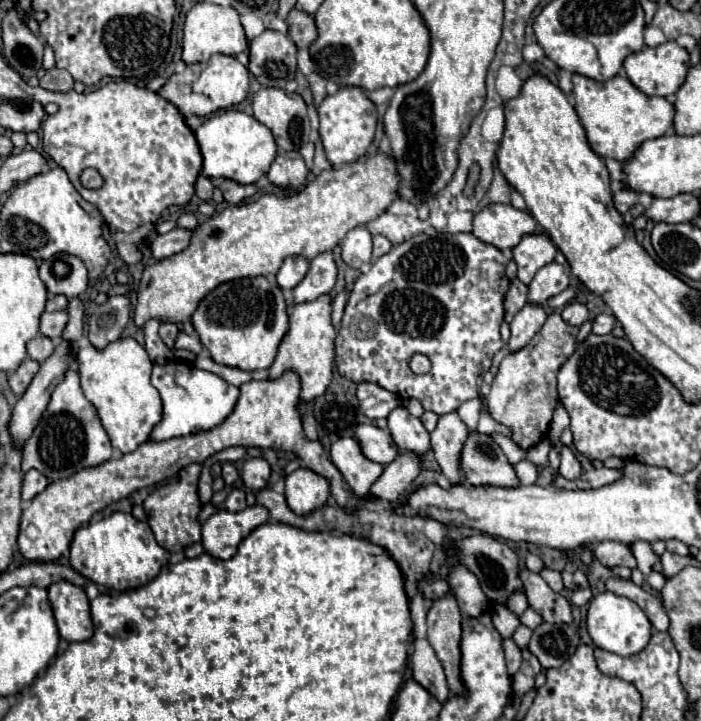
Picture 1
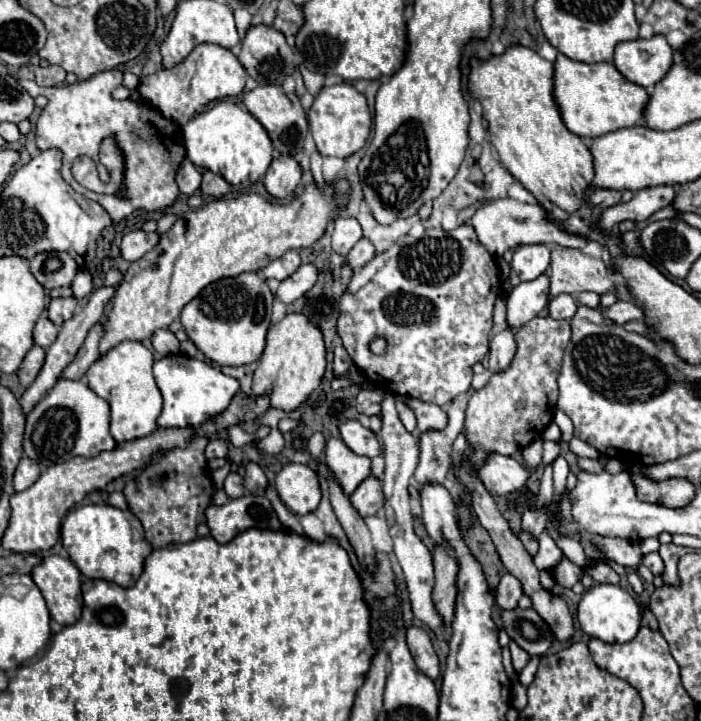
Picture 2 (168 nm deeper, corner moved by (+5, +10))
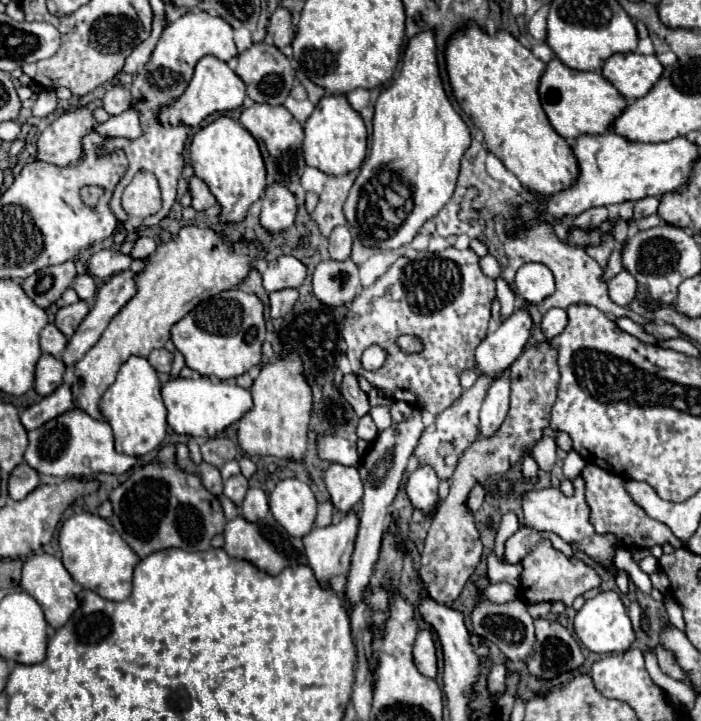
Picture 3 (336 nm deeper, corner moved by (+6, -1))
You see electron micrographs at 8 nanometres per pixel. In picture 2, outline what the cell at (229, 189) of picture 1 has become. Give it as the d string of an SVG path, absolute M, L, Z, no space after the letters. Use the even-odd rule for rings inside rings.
M203 171L203 181L201 181L201 193L203 195L223 197L229 191L231 191L231 185L223 177L219 177L219 175L211 173L211 171Z

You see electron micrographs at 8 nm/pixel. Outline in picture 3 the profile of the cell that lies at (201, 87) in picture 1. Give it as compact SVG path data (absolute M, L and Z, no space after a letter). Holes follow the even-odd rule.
M204 56L198 60L198 64L194 68L194 74L192 74L192 80L190 80L186 92L180 98L176 98L172 104L162 106L158 112L158 120L168 126L178 126L178 124L198 126L208 114L240 108L244 102L244 96L246 96L246 88L244 88L244 82L240 80L240 76L234 70L230 70L228 64L218 60L216 56Z

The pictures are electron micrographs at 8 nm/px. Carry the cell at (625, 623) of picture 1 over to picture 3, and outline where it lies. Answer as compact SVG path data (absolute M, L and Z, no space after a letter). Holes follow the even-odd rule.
M600 592L596 598L586 600L586 604L578 610L574 618L574 630L580 642L596 654L620 654L626 652L634 642L634 628L628 610L616 592Z

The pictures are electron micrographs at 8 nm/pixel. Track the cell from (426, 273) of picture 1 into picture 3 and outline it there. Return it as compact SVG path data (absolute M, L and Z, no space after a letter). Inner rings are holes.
M450 246L442 252L422 250L414 258L400 256L384 276L380 276L372 286L362 288L362 292L352 300L346 312L342 336L348 346L346 356L352 364L352 372L364 376L374 388L382 390L392 400L404 400L414 408L440 414L456 398L460 398L460 392L464 390L460 386L460 374L464 370L476 368L474 350L486 338L486 330L490 322L490 306L494 298L496 298L494 280L482 272L480 258L476 256L476 252L472 252L472 248L458 250ZM404 334L418 338L422 342L422 350L414 354L402 352L396 340ZM370 344L380 344L382 348L388 350L384 368L376 372L368 372L360 364L360 354Z

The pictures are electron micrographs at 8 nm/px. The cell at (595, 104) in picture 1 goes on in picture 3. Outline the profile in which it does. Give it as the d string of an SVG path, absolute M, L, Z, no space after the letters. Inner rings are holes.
M558 58L548 62L538 92L550 124L568 142L574 142L580 134L604 134L612 130L614 120L628 108L628 100L624 100L624 96L620 96L600 72L572 70Z

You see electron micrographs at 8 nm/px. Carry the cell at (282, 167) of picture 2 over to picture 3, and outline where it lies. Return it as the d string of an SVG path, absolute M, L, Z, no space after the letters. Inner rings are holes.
M270 184L262 196L260 222L270 232L282 232L292 226L296 216L296 198L286 184Z

